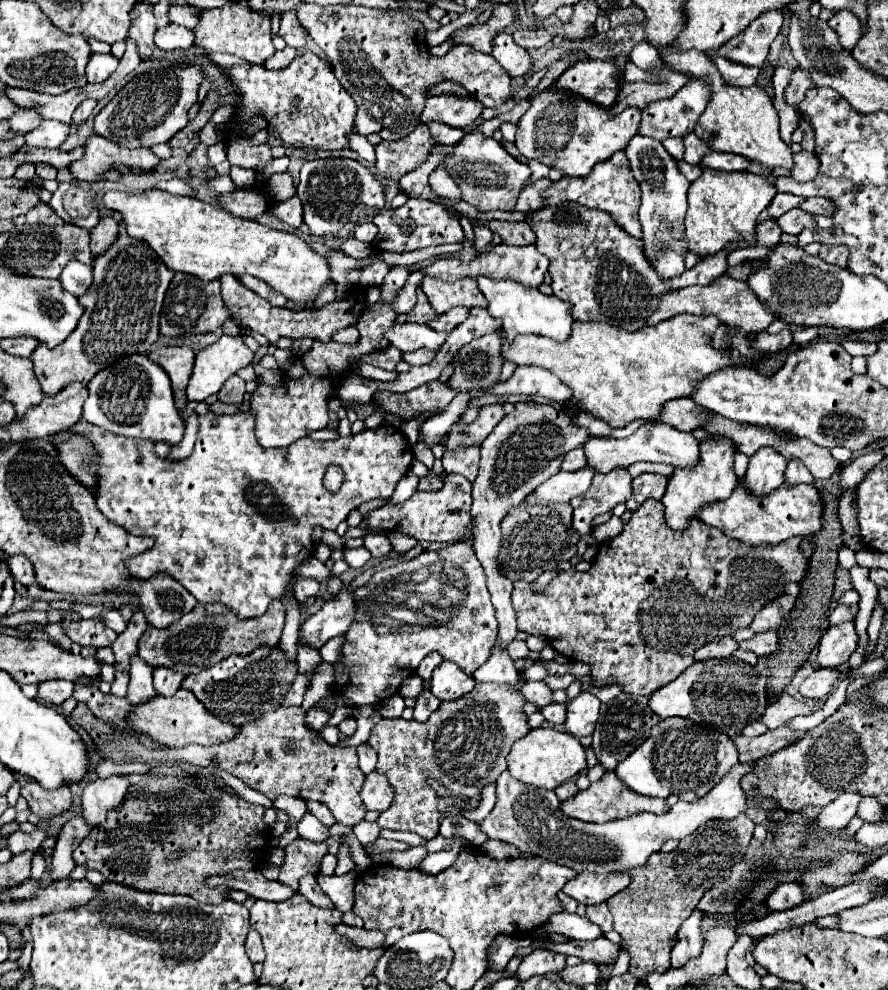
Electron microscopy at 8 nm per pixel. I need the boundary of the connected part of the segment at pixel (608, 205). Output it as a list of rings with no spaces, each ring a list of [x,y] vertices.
[[[615,152],[611,160],[605,160],[603,164],[595,164],[591,170],[591,176],[585,178],[561,178],[559,182],[553,182],[545,192],[543,192],[543,202],[545,206],[557,206],[563,202],[575,202],[591,210],[601,210],[607,212],[619,228],[623,228],[629,236],[641,238],[641,224],[637,218],[639,204],[641,204],[641,188],[637,180],[633,178],[633,172],[627,164],[625,152]]]

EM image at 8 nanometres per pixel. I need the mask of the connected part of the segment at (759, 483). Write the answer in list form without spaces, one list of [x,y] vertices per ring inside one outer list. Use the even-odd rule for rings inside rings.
[[[761,448],[749,458],[749,468],[743,478],[745,490],[755,496],[765,496],[779,488],[785,480],[787,460],[773,448]]]

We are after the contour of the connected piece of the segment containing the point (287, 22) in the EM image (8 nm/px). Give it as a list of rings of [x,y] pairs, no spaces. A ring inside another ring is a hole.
[[[293,6],[291,10],[281,12],[281,30],[279,30],[279,36],[287,42],[289,48],[301,50],[301,48],[305,48],[307,32],[305,32],[305,28],[299,24],[299,20],[297,20],[297,8],[299,8],[299,6]]]

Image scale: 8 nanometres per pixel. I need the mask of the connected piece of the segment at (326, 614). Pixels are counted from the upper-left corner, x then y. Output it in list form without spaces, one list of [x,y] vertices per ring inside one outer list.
[[[345,586],[337,598],[329,600],[317,614],[307,618],[299,628],[299,642],[319,650],[329,638],[345,634],[355,618],[353,592]]]

